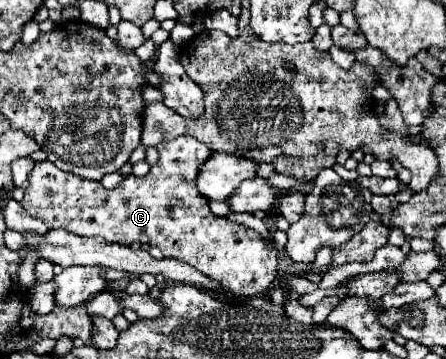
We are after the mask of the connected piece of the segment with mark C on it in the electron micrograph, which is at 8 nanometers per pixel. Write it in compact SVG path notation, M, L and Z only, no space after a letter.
M178 137L174 141L158 143L156 145L160 159L152 165L150 173L146 177L126 177L116 189L104 189L100 181L88 181L76 175L70 175L66 171L60 171L50 161L40 161L34 165L30 173L30 185L24 193L22 207L30 217L36 217L44 221L50 229L66 229L74 235L100 235L110 243L126 243L132 245L134 241L140 241L142 245L158 247L164 257L178 259L182 263L192 265L208 279L216 279L216 285L224 291L230 291L234 295L266 295L270 285L276 279L278 271L278 251L274 249L272 241L266 237L260 239L258 233L250 231L248 227L228 221L224 217L214 217L208 209L208 201L198 195L196 189L196 177L198 167L208 159L212 153L204 143L196 141L194 137Z

